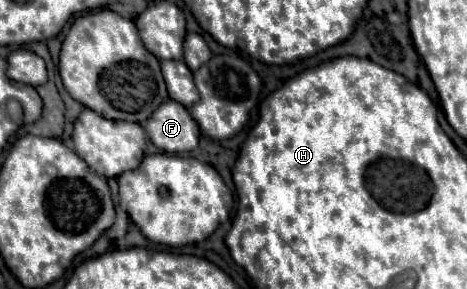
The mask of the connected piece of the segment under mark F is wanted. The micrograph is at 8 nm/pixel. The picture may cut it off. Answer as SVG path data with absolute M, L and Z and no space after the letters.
M175 100L163 102L143 128L151 142L171 154L191 152L199 144L199 126L187 112L187 108Z

